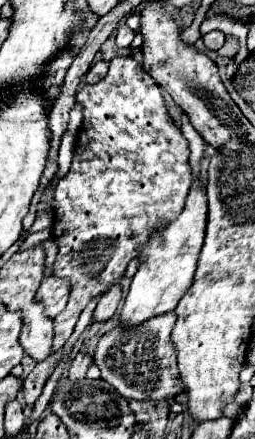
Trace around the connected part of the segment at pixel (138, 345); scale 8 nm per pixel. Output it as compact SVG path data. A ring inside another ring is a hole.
M175 312L165 316L153 316L137 328L113 328L99 338L93 362L101 370L101 378L111 384L127 400L171 400L185 392L177 368L177 350L171 342L171 330L175 326Z

